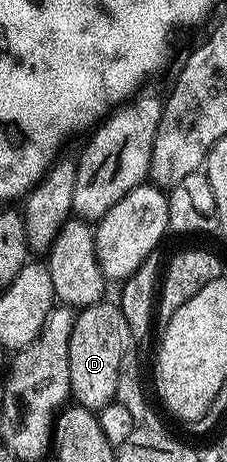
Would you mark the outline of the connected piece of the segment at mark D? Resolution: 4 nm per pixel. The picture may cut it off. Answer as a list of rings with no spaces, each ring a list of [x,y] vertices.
[[[103,301],[81,308],[75,314],[72,341],[68,341],[68,373],[70,393],[77,406],[87,407],[97,413],[115,402],[120,381],[120,361],[124,357],[124,345],[127,342],[124,313],[117,302]]]

